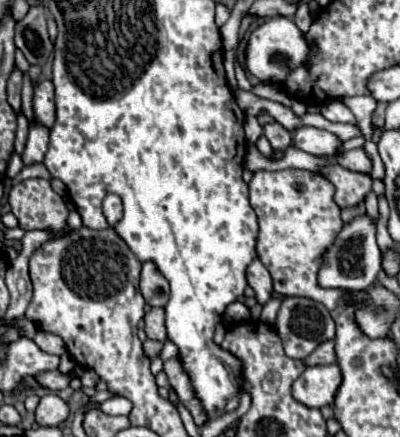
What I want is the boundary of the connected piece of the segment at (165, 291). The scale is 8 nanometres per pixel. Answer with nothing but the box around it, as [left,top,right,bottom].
[140,262,170,308]

